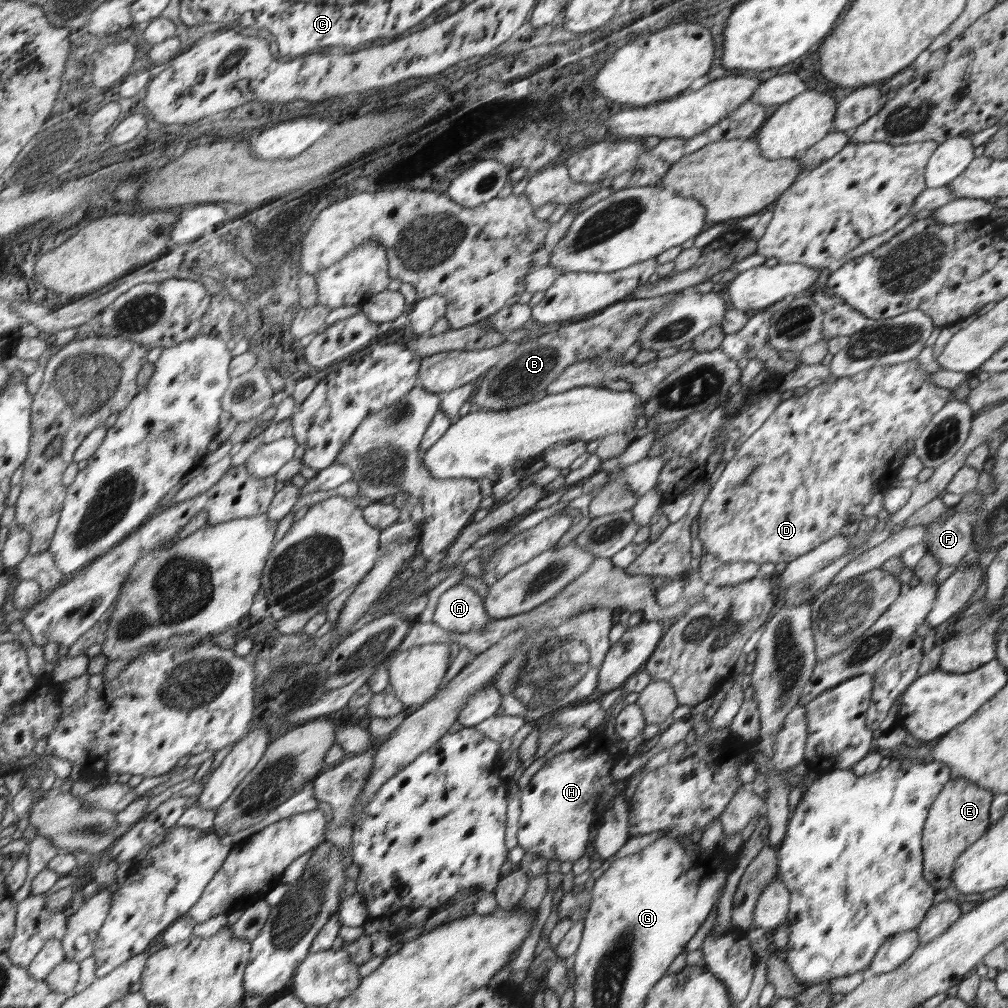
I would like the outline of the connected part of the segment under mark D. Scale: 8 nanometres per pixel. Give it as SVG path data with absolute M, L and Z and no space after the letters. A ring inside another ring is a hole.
M909 360L909 362L901 362L892 366L877 364L870 370L858 373L858 375L841 377L834 384L823 383L816 386L816 388L808 390L804 396L783 400L773 414L769 416L767 422L762 424L761 428L758 428L748 440L741 444L737 454L726 463L718 481L706 495L697 516L698 526L700 527L698 540L702 542L703 554L712 553L718 558L718 561L726 563L738 561L755 562L760 565L764 562L789 563L796 560L798 556L814 550L822 542L836 536L842 530L842 526L860 521L862 510L872 500L872 496L878 494L878 492L885 493L892 488L892 483L897 480L896 474L898 474L900 466L904 464L904 459L914 450L916 439L928 426L934 414L948 402L950 390L938 387L930 381L930 376L932 374L919 369L918 360Z

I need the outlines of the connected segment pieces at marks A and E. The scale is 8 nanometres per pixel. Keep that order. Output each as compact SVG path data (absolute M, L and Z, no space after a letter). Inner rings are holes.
M457 583L451 588L448 588L448 590L439 597L433 615L433 621L440 630L461 633L483 629L492 620L493 619L490 618L484 610L484 601L482 597L480 597L471 587L463 583Z
M953 778L944 784L934 804L930 806L922 831L923 875L928 884L939 891L947 888L956 871L962 852L984 836L995 822L992 819L993 792L980 788L966 778Z

